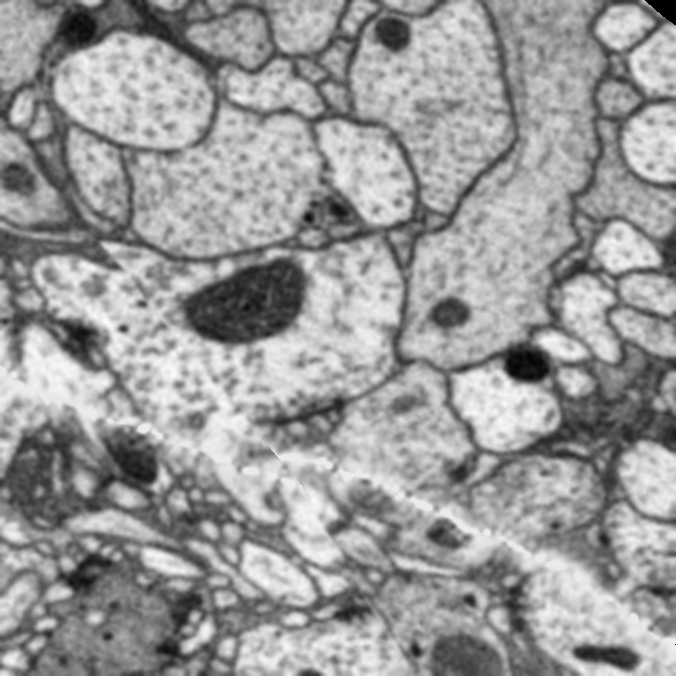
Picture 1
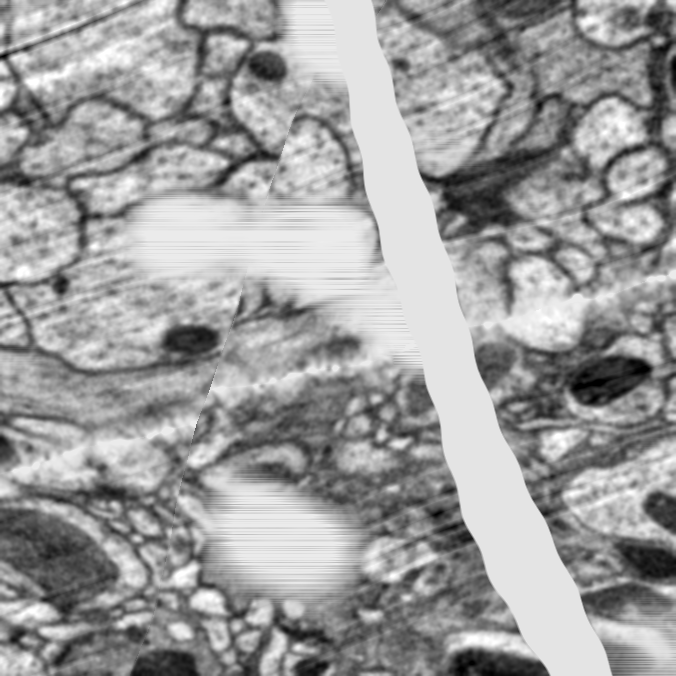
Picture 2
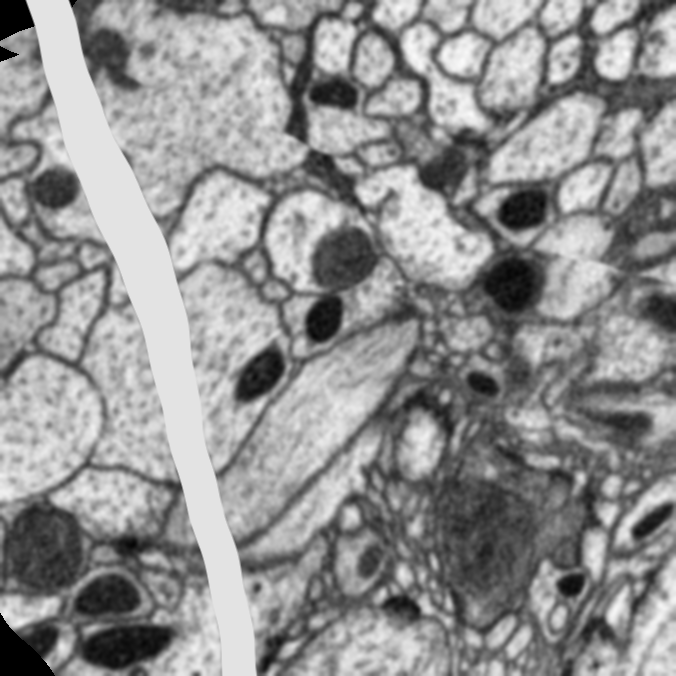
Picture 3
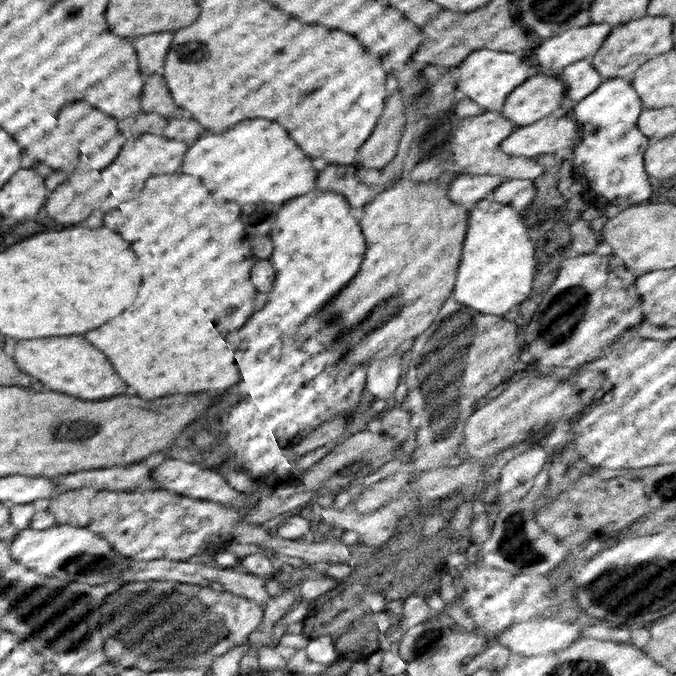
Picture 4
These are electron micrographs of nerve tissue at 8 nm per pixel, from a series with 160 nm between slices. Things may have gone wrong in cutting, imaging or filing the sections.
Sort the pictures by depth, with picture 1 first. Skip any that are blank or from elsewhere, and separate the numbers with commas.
1, 4, 2, 3

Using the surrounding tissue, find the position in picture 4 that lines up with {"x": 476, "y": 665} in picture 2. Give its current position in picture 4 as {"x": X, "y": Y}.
{"x": 576, "y": 596}

